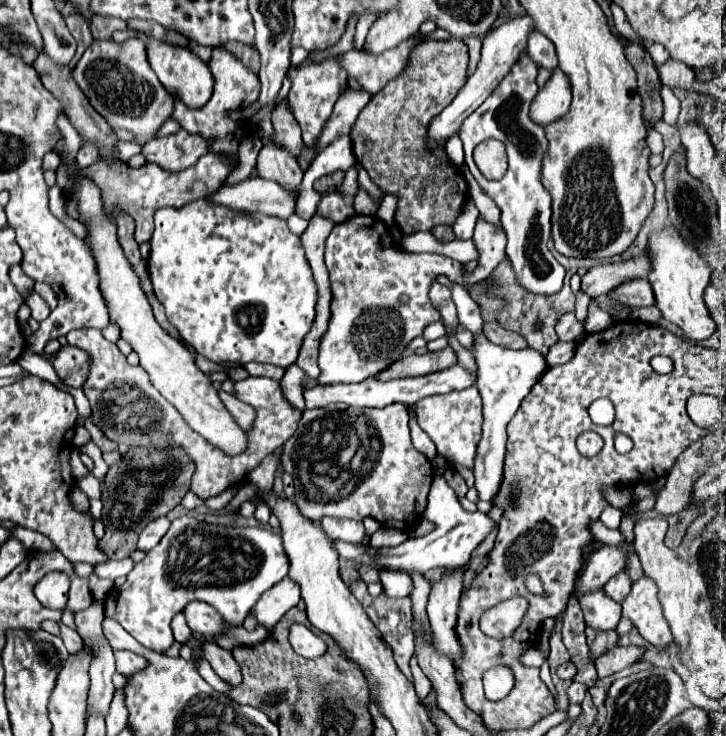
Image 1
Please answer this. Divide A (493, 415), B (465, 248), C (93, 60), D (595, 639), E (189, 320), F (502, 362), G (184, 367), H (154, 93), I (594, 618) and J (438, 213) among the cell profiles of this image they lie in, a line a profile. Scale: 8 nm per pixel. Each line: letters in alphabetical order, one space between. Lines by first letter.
A F
B
C H
D
E
G
I
J

